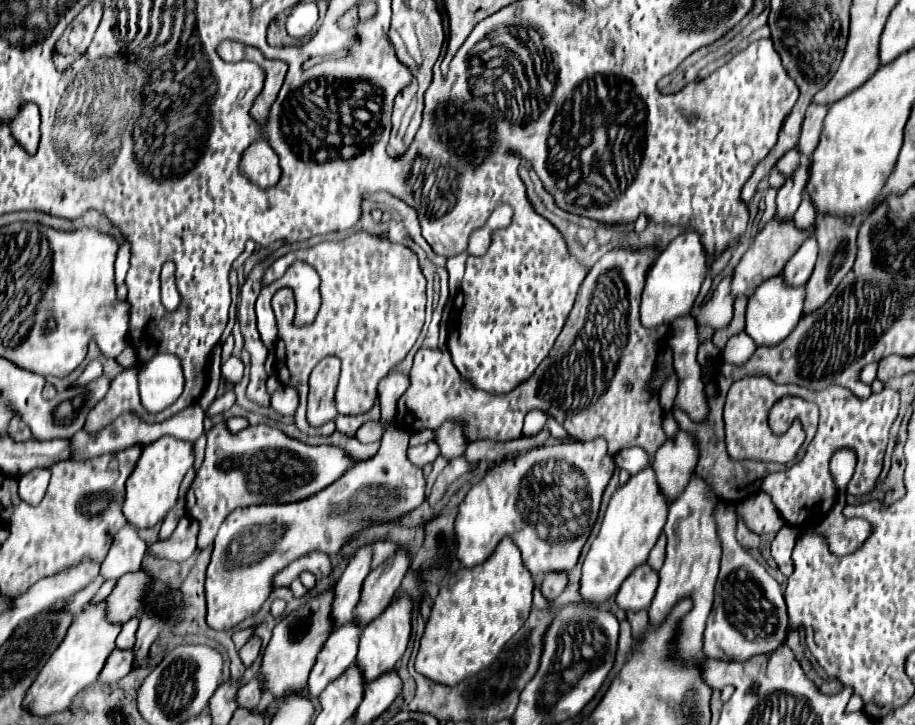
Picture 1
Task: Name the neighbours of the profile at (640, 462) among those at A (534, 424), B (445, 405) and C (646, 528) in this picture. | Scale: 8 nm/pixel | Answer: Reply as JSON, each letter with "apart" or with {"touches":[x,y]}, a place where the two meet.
{"A":"apart","B":{"touches":[636,446]},"C":{"touches":[641,470]}}

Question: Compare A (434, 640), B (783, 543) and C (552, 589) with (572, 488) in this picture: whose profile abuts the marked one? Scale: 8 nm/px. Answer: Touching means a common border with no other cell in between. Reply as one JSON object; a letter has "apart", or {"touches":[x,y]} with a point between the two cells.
{"A":{"touches":[494,551]},"B":"apart","C":{"touches":[554,571]}}

